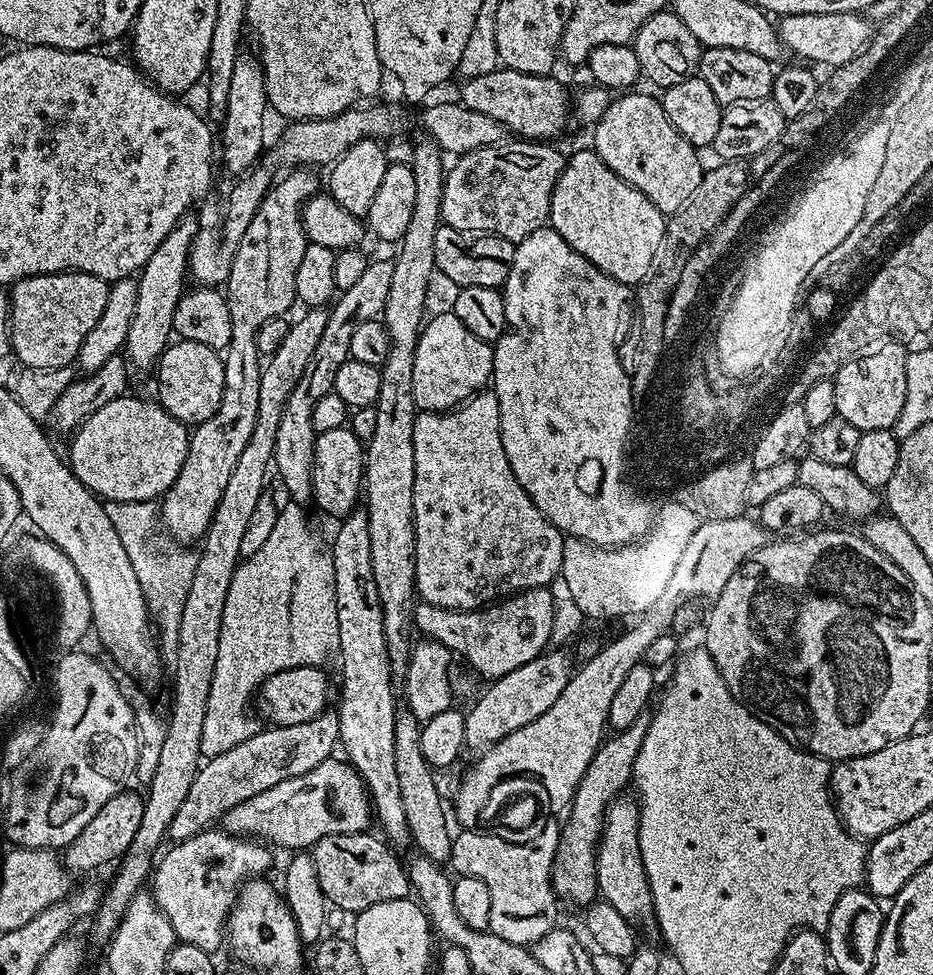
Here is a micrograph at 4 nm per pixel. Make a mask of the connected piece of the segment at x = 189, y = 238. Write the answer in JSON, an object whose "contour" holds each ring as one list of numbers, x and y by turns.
{"contour":[[186,214,176,223,174,230,162,238,158,250,150,254,150,262,146,262,146,266,138,273,138,303,134,306,134,319,130,322,130,332,124,343,127,363,133,369,151,369,173,339,174,310,178,310,178,302,186,291,184,279,187,281,190,276,190,246,201,226,201,221,196,221,192,214]]}

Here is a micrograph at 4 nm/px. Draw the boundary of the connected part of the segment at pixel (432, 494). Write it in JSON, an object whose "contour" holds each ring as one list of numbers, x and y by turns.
{"contour":[[481,390,458,408,447,412,420,412,414,422,414,522,416,523,416,595,425,604,449,608,455,612,472,612,501,598,507,598,526,588,548,588,560,576,562,546,565,537,545,518,542,510,526,494,526,490,514,478,506,450,502,450,500,437,500,411,498,398,491,390]]}

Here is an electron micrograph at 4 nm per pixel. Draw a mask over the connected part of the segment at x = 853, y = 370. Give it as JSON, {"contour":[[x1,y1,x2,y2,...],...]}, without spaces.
{"contour":[[891,340,883,344,881,348,872,349,862,358,854,358,854,362,846,362,846,366,842,366,842,370,838,370,832,380,836,415,858,426,860,433,883,428,890,430,894,427,902,414,902,405,906,402,906,358,908,354,909,349,905,345,899,344,897,340]]}

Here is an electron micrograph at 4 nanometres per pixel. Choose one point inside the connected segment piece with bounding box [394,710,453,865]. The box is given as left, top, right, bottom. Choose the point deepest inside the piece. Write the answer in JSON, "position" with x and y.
{"position":[421,799]}

